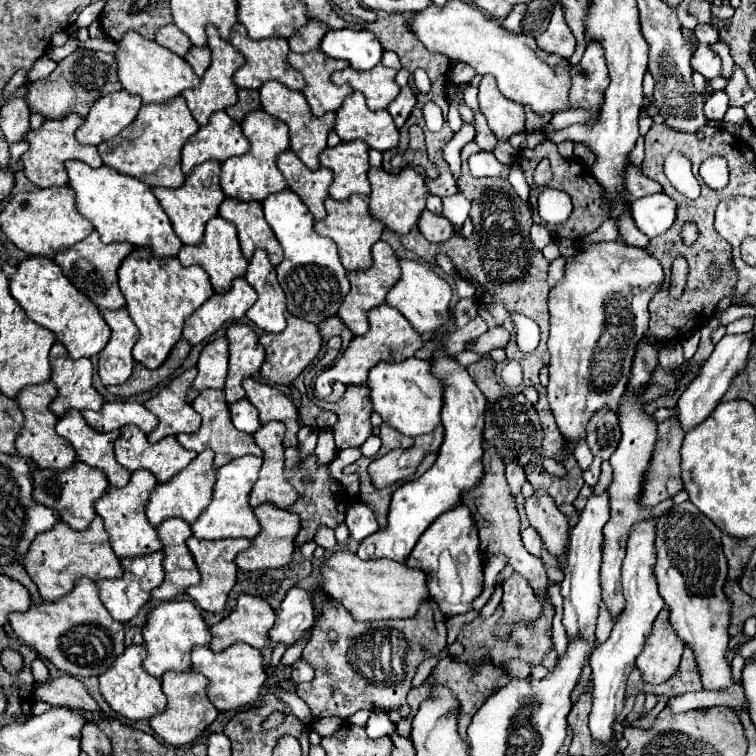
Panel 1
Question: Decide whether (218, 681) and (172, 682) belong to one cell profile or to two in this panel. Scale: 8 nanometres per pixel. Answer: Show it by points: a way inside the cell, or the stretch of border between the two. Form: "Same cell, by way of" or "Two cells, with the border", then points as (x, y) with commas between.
Two cells, with the border (191, 670), (193, 670), (194, 672), (202, 673), (207, 678), (207, 697), (209, 698), (209, 701), (211, 701), (211, 703), (220, 712)

